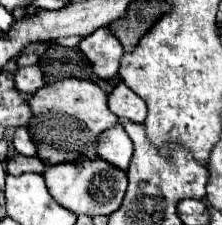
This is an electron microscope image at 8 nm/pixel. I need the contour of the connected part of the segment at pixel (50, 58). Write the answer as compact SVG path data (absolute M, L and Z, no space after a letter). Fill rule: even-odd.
M48 42L42 46L44 48L40 52L38 66L42 68L48 84L62 80L62 78L84 78L84 80L92 80L96 84L102 84L102 88L106 92L110 90L110 84L100 80L92 72L90 62L86 60L86 56L78 48L64 48L56 42Z

